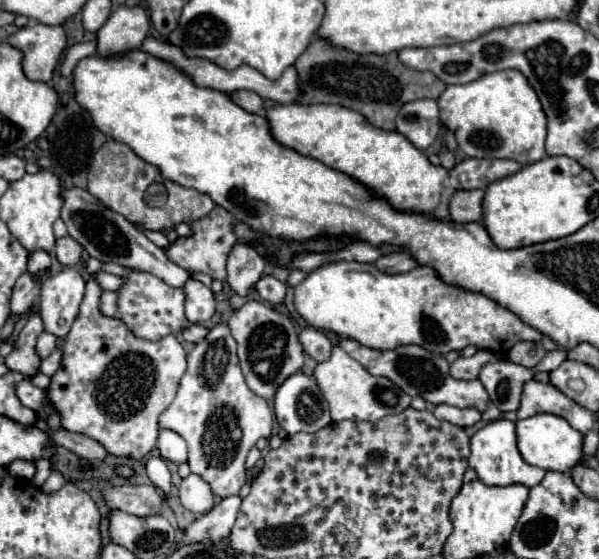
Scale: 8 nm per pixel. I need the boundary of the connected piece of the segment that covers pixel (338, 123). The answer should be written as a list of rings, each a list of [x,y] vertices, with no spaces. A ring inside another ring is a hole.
[[[290,103],[290,105],[280,105],[280,107],[268,109],[266,117],[272,125],[272,137],[278,143],[296,149],[302,155],[314,157],[332,169],[348,173],[350,177],[354,177],[360,183],[374,189],[380,197],[386,197],[394,209],[414,211],[414,213],[430,213],[438,219],[448,219],[448,203],[456,191],[460,191],[460,189],[486,189],[492,181],[500,181],[500,179],[510,177],[512,173],[518,173],[522,169],[522,165],[518,161],[474,159],[474,157],[468,157],[468,159],[456,163],[454,169],[444,169],[442,165],[436,167],[402,133],[376,129],[374,125],[364,121],[364,117],[360,113],[356,113],[348,107],[342,107],[342,105],[296,105],[296,103]]]

